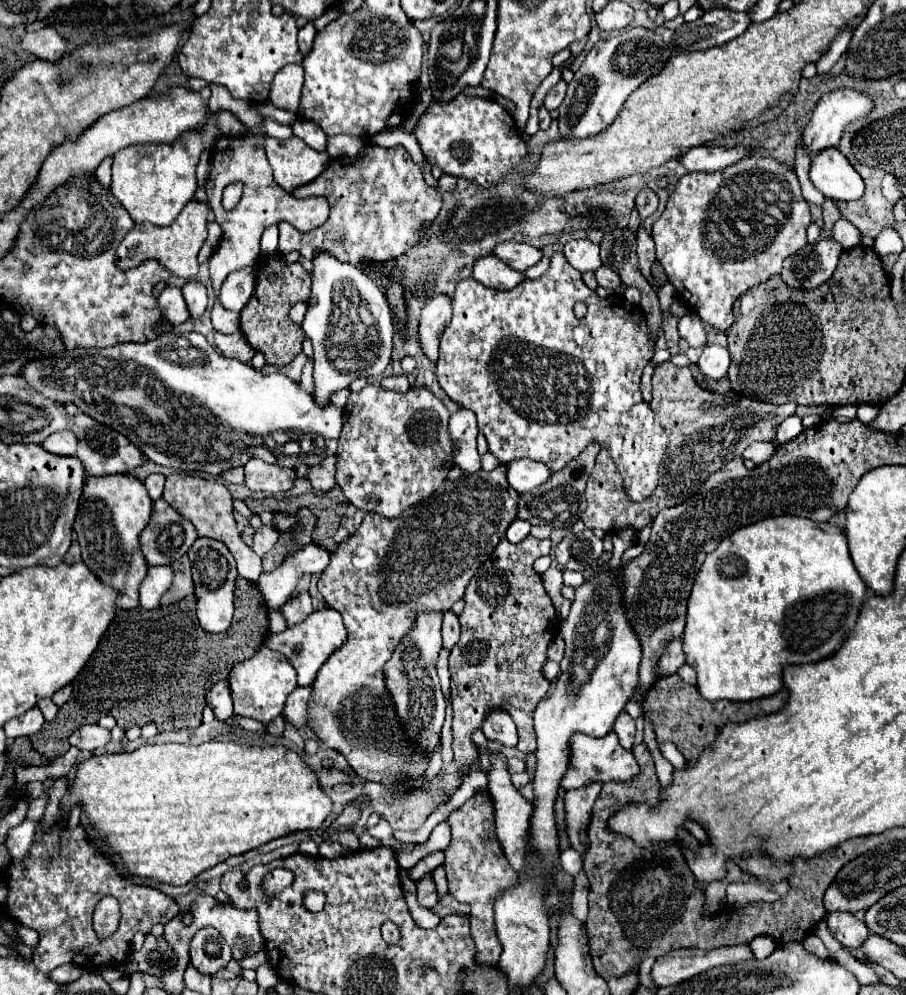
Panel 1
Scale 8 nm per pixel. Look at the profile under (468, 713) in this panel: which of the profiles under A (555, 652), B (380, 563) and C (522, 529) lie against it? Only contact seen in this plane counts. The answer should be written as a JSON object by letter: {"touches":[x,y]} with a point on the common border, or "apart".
{"A":{"touches":[549,646]},"B":{"touches":[479,567]},"C":{"touches":[515,543]}}

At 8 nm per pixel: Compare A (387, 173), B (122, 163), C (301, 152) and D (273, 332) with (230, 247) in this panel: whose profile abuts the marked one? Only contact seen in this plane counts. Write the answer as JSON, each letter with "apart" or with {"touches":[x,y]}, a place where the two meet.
{"A":{"touches":[315,227]},"B":{"touches":[215,141]},"C":{"touches":[271,169]},"D":{"touches":[239,321]}}

